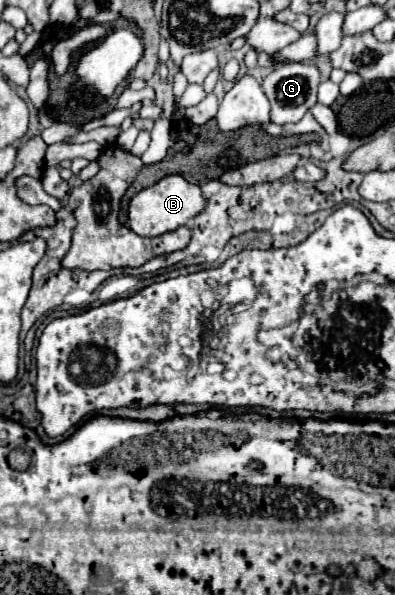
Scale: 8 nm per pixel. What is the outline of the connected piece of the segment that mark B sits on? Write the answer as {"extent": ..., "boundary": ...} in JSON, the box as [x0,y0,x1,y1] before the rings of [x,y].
{"extent":[128,174,206,236],"boundary":[[[178,174],[166,176],[160,182],[152,184],[150,188],[138,192],[132,202],[130,202],[130,210],[128,210],[128,218],[130,218],[130,228],[138,234],[138,236],[162,236],[166,232],[172,232],[180,226],[184,226],[190,218],[194,218],[196,214],[200,214],[206,208],[206,198],[202,196],[200,186],[190,184],[188,180],[184,180]]]}

